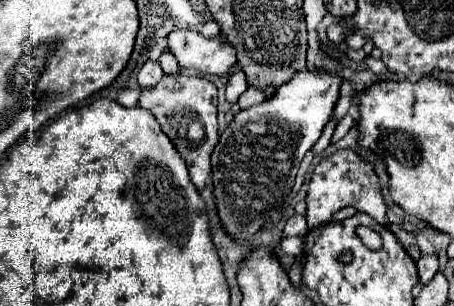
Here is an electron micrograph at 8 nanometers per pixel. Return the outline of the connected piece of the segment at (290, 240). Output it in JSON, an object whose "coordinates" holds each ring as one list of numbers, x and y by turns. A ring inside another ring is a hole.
{"coordinates":[[286,237,282,241,282,249,294,257,300,257,304,251,304,237]]}

